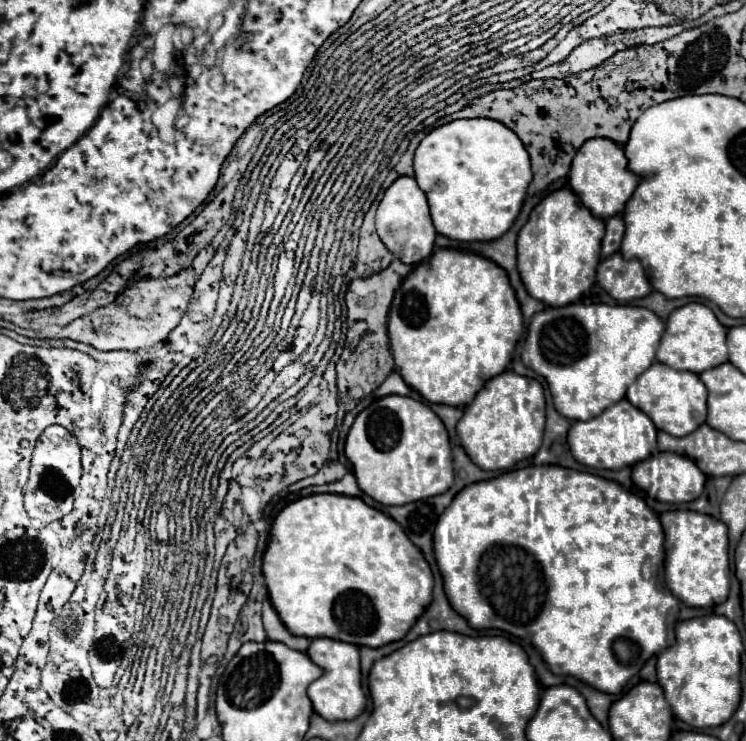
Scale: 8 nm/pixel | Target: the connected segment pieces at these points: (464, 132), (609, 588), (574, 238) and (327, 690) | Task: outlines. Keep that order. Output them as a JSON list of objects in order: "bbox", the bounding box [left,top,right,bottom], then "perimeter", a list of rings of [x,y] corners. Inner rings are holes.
[{"bbox":[415,119,531,241],"perimeter":[[[459,119],[441,125],[433,129],[415,151],[415,181],[427,195],[433,225],[437,233],[455,241],[489,241],[505,235],[523,207],[531,177],[525,145],[509,127],[493,119]]]},{"bbox":[433,465,679,693],"perimeter":[[[541,465],[541,467],[525,467],[507,471],[495,479],[479,481],[461,489],[453,503],[441,513],[435,533],[433,533],[433,551],[437,567],[445,581],[445,593],[451,607],[467,619],[473,629],[499,629],[519,639],[531,639],[531,643],[539,649],[543,661],[555,675],[571,675],[579,681],[595,687],[603,693],[621,693],[627,681],[641,671],[641,667],[657,653],[665,651],[665,647],[673,645],[675,633],[673,627],[679,615],[679,599],[667,589],[663,581],[663,529],[657,515],[645,505],[641,497],[627,491],[615,481],[607,481],[603,477],[565,469],[559,465]]]},{"bbox":[517,189,605,307],"perimeter":[[[559,189],[545,197],[517,237],[517,269],[529,295],[549,307],[565,307],[581,300],[595,283],[603,235],[605,221],[581,205],[571,189]]]},{"bbox":[307,639,365,719],"perimeter":[[[313,639],[311,647],[307,651],[307,655],[313,659],[313,663],[317,663],[323,669],[323,675],[319,679],[315,679],[307,691],[311,691],[311,703],[317,715],[325,715],[325,719],[355,719],[357,715],[363,713],[365,709],[365,693],[361,687],[361,667],[359,667],[359,649],[351,643],[341,643],[335,639]]]}]

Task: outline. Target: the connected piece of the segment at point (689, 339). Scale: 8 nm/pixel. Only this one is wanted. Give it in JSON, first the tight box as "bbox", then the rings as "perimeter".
{"bbox":[657,303,727,373],"perimeter":[[[687,303],[675,309],[667,319],[667,329],[661,337],[661,345],[657,349],[657,361],[677,369],[703,373],[727,361],[727,329],[717,321],[713,311],[703,303]]]}

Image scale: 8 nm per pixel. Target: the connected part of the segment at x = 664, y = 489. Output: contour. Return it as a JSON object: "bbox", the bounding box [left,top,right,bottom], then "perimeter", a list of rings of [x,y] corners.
{"bbox":[631,453,707,503],"perimeter":[[[659,453],[637,463],[633,467],[631,479],[639,489],[643,489],[653,499],[659,499],[665,503],[687,503],[687,501],[697,499],[703,493],[707,477],[691,459],[677,453]]]}

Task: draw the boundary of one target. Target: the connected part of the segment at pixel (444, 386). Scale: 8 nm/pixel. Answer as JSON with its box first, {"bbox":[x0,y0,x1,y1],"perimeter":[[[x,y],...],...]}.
{"bbox":[389,249,523,407],"perimeter":[[[435,249],[429,259],[413,267],[397,289],[389,311],[391,353],[401,377],[427,401],[451,407],[469,405],[485,381],[507,369],[521,333],[523,315],[507,273],[491,259],[455,249]]]}

